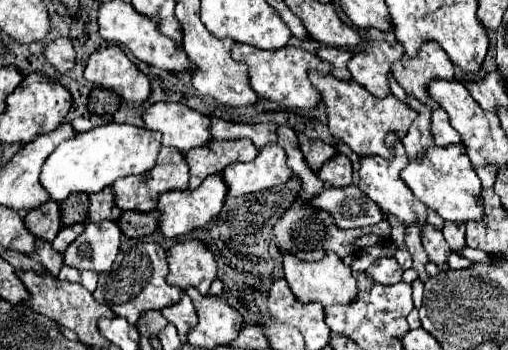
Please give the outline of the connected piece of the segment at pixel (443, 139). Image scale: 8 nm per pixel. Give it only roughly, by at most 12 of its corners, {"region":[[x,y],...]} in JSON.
{"region":[[443,109],[431,113],[435,145],[447,147],[461,141]]}

